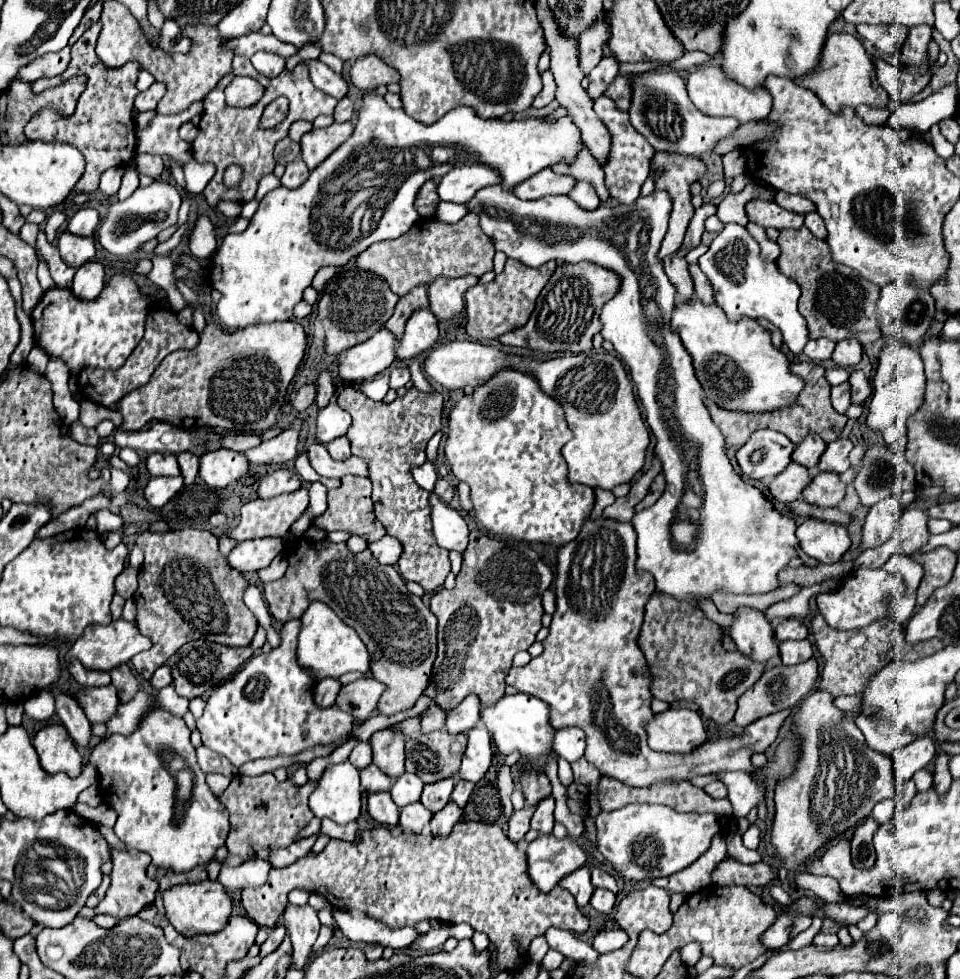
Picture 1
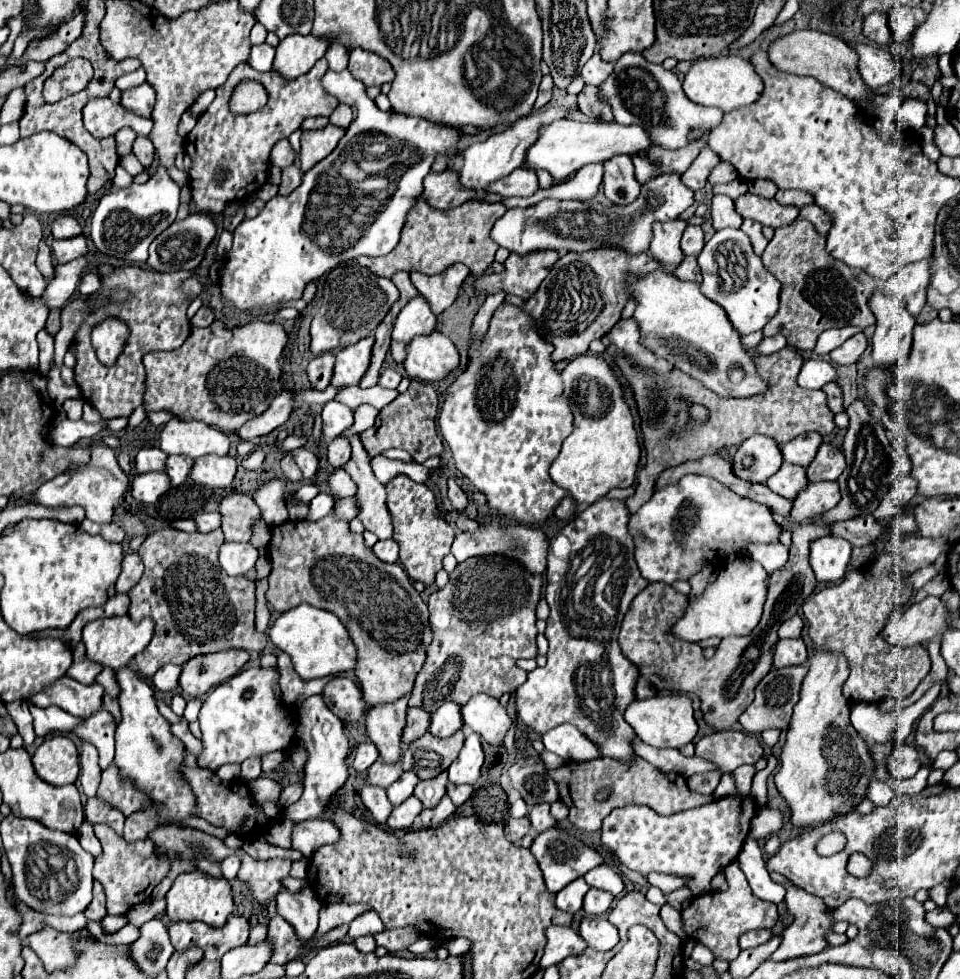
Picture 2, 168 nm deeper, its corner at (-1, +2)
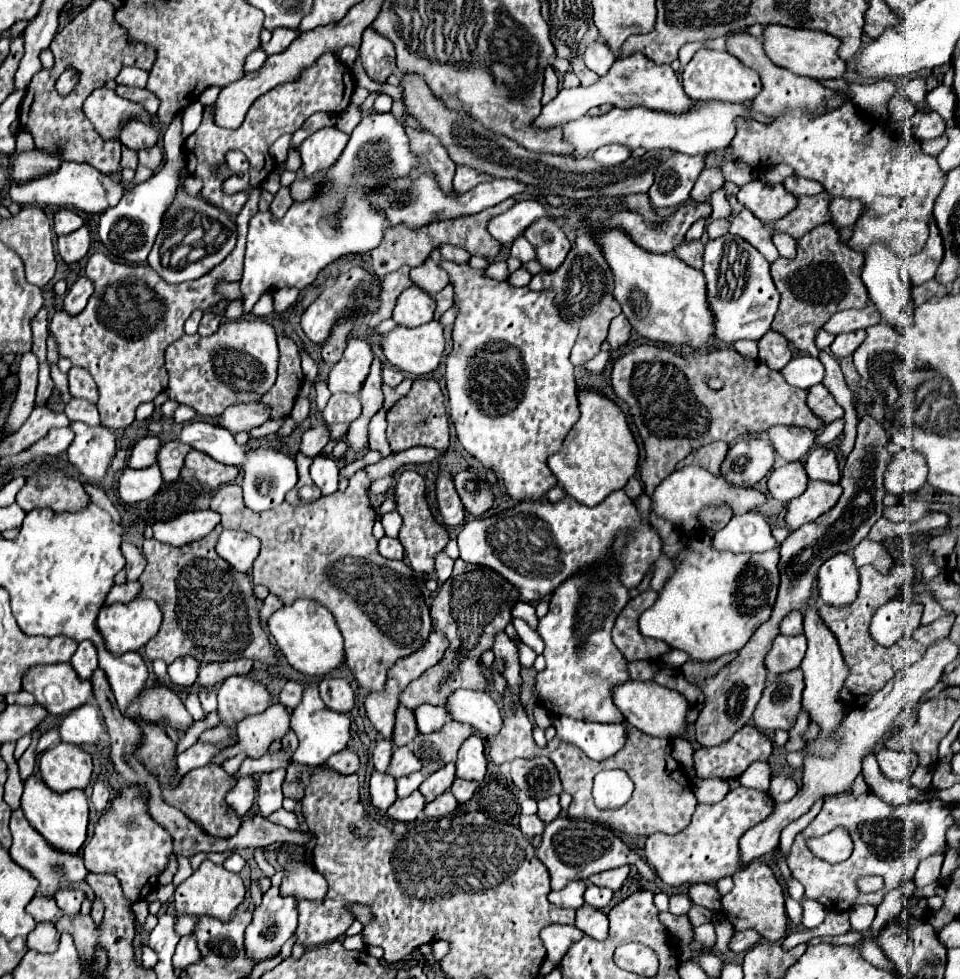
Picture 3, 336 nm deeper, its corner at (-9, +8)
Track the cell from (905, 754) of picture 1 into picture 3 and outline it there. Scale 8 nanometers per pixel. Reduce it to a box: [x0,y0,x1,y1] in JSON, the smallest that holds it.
[877,750,917,780]

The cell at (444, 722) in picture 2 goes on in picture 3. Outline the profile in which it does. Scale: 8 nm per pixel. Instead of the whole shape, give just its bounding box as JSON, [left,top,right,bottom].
[413,706,449,734]

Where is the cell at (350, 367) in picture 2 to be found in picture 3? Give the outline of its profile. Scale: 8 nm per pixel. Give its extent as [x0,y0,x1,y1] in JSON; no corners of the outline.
[329,338,373,394]

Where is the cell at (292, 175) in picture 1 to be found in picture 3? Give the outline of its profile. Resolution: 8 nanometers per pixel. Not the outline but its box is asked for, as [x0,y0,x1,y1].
[269,188,293,218]

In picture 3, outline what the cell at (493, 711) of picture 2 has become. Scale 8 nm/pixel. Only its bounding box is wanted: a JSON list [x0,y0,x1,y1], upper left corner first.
[445,690,501,736]

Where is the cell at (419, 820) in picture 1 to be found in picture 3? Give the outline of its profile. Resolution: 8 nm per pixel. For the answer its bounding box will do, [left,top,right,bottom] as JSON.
[387,792,425,822]

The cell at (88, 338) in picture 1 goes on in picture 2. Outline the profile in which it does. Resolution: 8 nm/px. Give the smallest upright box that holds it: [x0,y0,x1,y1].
[91,318,129,366]

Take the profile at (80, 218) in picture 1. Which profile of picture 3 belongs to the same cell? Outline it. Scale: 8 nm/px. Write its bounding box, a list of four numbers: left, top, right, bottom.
[53,208,83,236]

